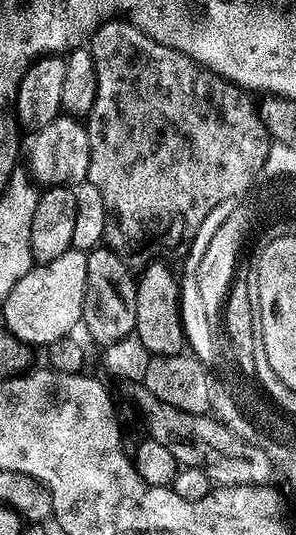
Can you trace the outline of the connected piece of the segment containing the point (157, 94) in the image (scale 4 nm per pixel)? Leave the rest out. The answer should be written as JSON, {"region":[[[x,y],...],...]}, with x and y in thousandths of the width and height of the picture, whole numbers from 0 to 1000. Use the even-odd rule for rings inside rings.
{"region":[[[385,37],[351,41],[314,64],[294,80],[301,103],[314,107],[321,120],[321,142],[328,144],[328,170],[321,172],[321,194],[307,202],[294,222],[301,245],[301,321],[294,338],[334,351],[348,366],[348,381],[368,400],[368,415],[355,421],[358,439],[395,450],[392,465],[439,467],[449,475],[490,475],[517,467],[547,452],[557,460],[584,460],[611,443],[622,447],[625,421],[639,426],[666,424],[699,404],[699,396],[733,389],[747,374],[787,366],[797,355],[838,357],[858,346],[875,327],[899,316],[916,260],[902,239],[882,222],[872,193],[851,191],[845,178],[814,163],[770,153],[764,146],[713,136],[649,116],[632,105],[618,105],[601,93],[564,90],[524,75],[510,75],[476,56],[456,52],[432,37]]]}

